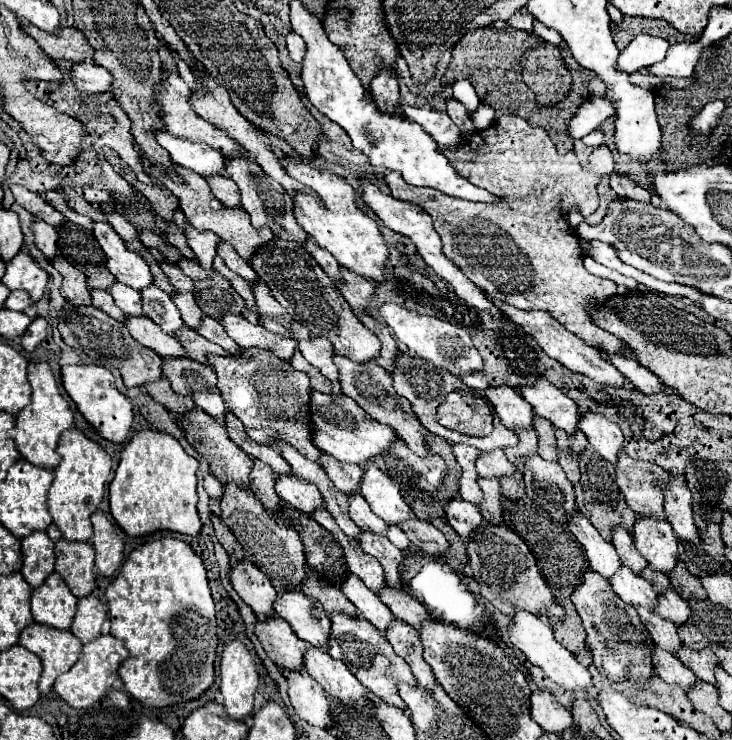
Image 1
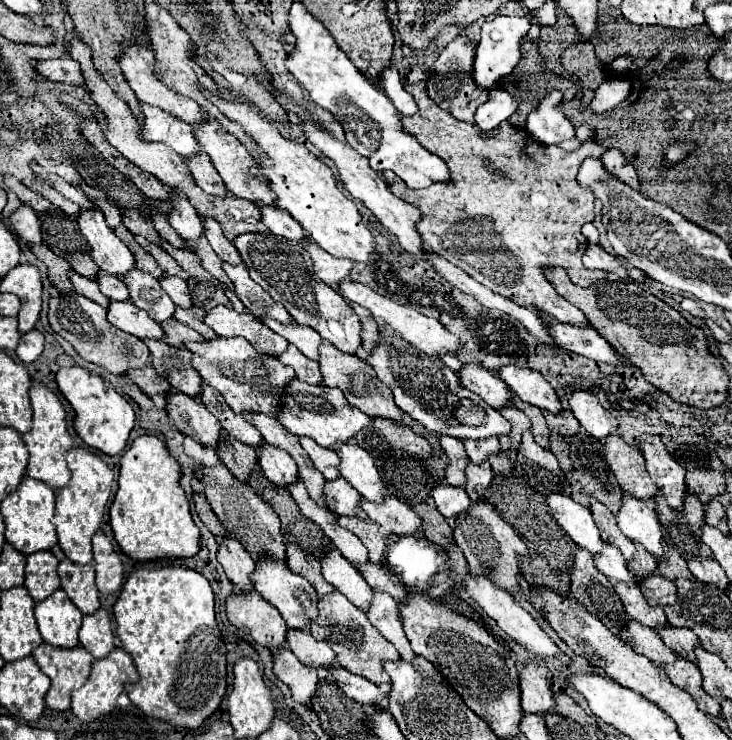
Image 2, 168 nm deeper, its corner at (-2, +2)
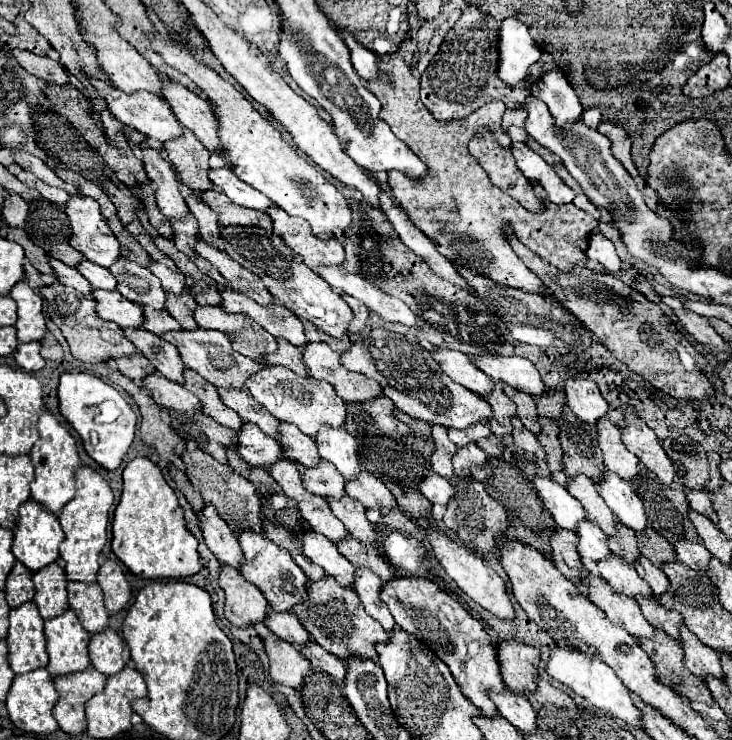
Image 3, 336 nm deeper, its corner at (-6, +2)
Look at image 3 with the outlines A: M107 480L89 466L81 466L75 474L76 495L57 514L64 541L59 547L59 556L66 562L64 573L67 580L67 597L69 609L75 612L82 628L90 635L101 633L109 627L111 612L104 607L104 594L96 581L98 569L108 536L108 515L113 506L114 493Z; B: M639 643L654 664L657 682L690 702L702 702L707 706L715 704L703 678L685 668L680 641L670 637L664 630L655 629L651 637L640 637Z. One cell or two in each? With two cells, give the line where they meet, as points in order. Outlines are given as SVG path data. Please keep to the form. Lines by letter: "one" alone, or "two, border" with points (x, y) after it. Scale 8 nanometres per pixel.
A: two, border (67, 581), (81, 581), (94, 582)
B: one

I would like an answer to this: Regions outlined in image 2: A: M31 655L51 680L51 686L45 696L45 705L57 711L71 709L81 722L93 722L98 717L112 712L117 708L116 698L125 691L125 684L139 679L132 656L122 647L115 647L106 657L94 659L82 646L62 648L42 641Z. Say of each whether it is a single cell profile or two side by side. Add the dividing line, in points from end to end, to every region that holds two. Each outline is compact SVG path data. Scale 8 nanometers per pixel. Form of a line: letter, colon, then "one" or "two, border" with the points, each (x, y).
A: two, border (94, 659), (89, 667), (86, 679), (80, 687), (77, 687), (70, 694), (70, 708)

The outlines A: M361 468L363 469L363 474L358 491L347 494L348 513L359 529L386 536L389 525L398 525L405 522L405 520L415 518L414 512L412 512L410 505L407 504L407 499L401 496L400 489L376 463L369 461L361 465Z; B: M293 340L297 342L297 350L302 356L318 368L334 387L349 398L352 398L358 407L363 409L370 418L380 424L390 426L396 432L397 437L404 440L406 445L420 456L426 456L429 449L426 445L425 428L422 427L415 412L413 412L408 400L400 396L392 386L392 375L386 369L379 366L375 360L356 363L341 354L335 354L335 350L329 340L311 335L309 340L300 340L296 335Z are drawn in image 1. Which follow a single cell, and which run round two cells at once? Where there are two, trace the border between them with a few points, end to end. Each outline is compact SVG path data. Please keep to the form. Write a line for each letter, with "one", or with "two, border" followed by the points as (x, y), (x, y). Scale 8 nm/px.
A: two, border (358, 490), (369, 507), (388, 525)
B: two, border (334, 352), (332, 361), (337, 370), (337, 386)

